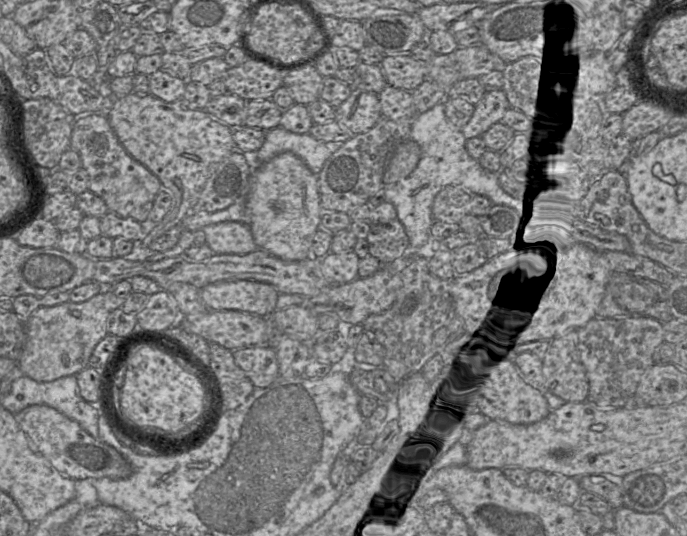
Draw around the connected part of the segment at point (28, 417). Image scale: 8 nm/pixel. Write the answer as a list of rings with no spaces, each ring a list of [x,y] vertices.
[[[32,405],[15,414],[15,418],[38,453],[68,478],[73,480],[103,477],[124,479],[132,474],[131,465],[115,448],[96,440],[75,420],[51,407]]]

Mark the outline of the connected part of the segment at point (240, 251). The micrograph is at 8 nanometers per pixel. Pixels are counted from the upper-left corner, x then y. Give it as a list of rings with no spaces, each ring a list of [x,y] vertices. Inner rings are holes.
[[[222,222],[201,229],[214,254],[245,255],[258,249],[249,227],[240,222]]]

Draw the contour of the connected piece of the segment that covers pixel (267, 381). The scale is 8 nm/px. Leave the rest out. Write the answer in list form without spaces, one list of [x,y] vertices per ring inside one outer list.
[[[267,345],[234,350],[233,357],[255,388],[267,387],[279,376],[276,352]]]

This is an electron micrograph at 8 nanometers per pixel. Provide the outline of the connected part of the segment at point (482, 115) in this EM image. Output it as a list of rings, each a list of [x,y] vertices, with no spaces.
[[[488,91],[476,104],[475,112],[469,123],[461,130],[465,138],[482,137],[493,125],[501,122],[511,108],[504,91]]]

